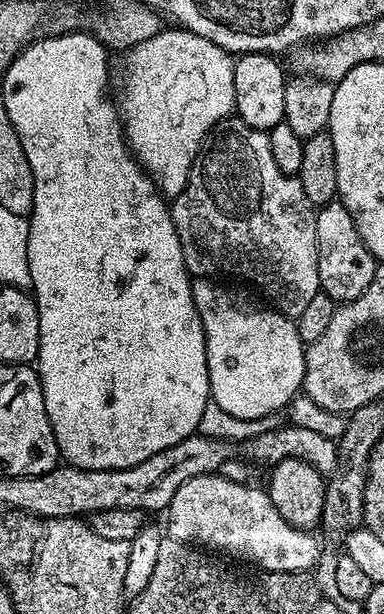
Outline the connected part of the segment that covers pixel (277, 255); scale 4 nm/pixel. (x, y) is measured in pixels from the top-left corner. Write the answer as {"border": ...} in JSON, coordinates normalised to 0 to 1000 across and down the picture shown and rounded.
{"border":[[[615,187],[560,204],[505,261],[484,308],[451,322],[443,349],[469,383],[484,438],[505,454],[557,454],[565,445],[633,451],[664,464],[711,502],[742,516],[771,520],[802,492],[833,476],[828,463],[828,404],[823,402],[823,336],[792,318],[773,287],[729,279],[708,259],[708,233],[695,212],[646,207]]]}

